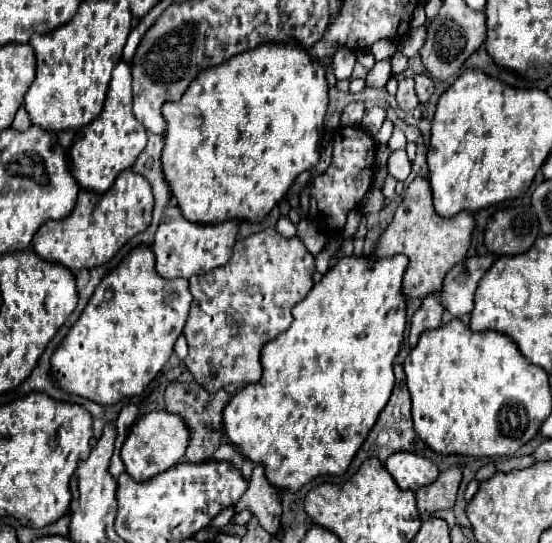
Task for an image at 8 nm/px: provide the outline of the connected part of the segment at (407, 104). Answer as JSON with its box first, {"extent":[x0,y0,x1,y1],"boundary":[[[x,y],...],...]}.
{"extent":[395,78,419,112],"boundary":[[[403,78],[403,80],[399,80],[399,90],[397,90],[397,96],[395,96],[395,98],[397,98],[399,108],[405,110],[405,112],[413,110],[413,108],[419,104],[413,86],[415,86],[413,78]]]}

